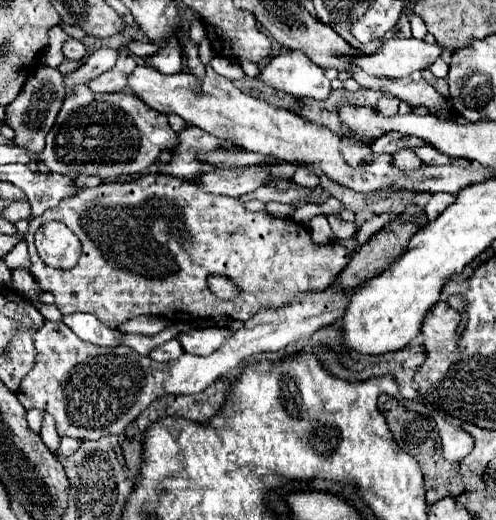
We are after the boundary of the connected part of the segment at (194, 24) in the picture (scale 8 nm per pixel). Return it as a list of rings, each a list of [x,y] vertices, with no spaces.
[[[193,19],[189,28],[189,36],[192,41],[199,44],[204,38],[206,38],[206,28],[200,19]]]

